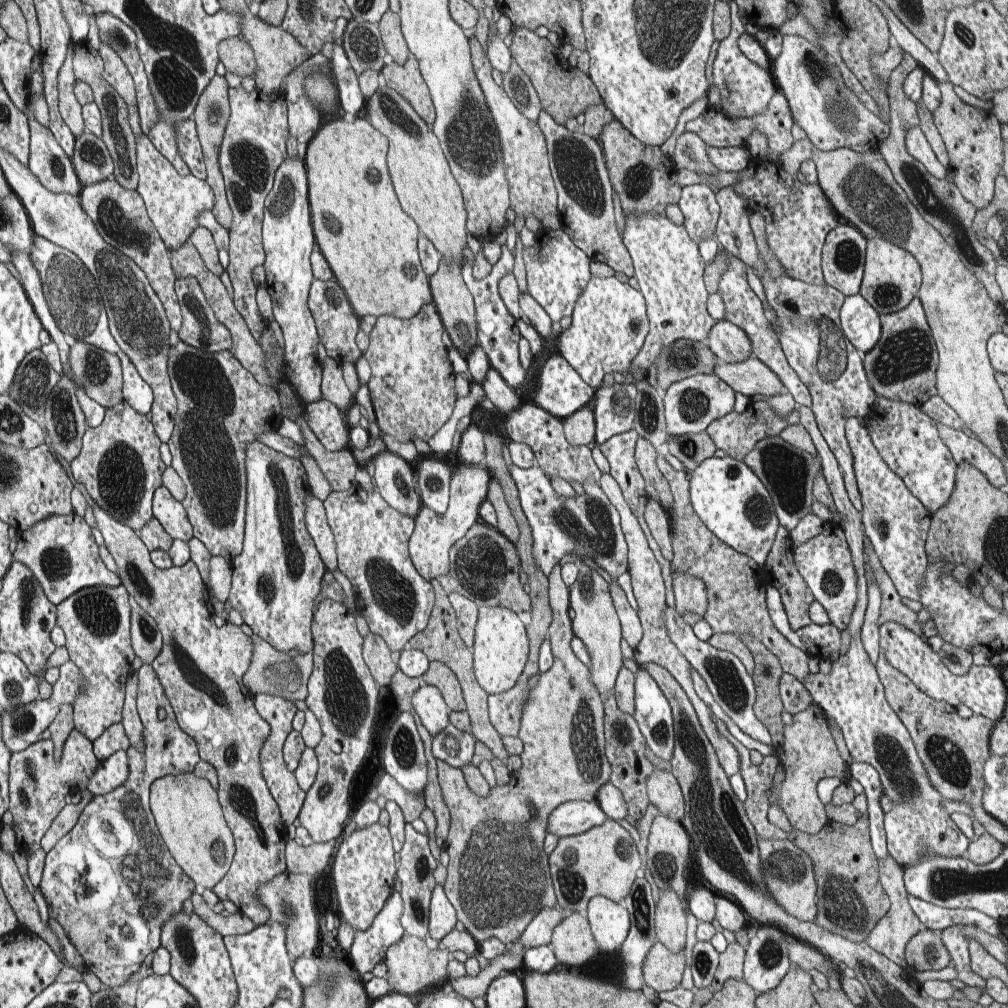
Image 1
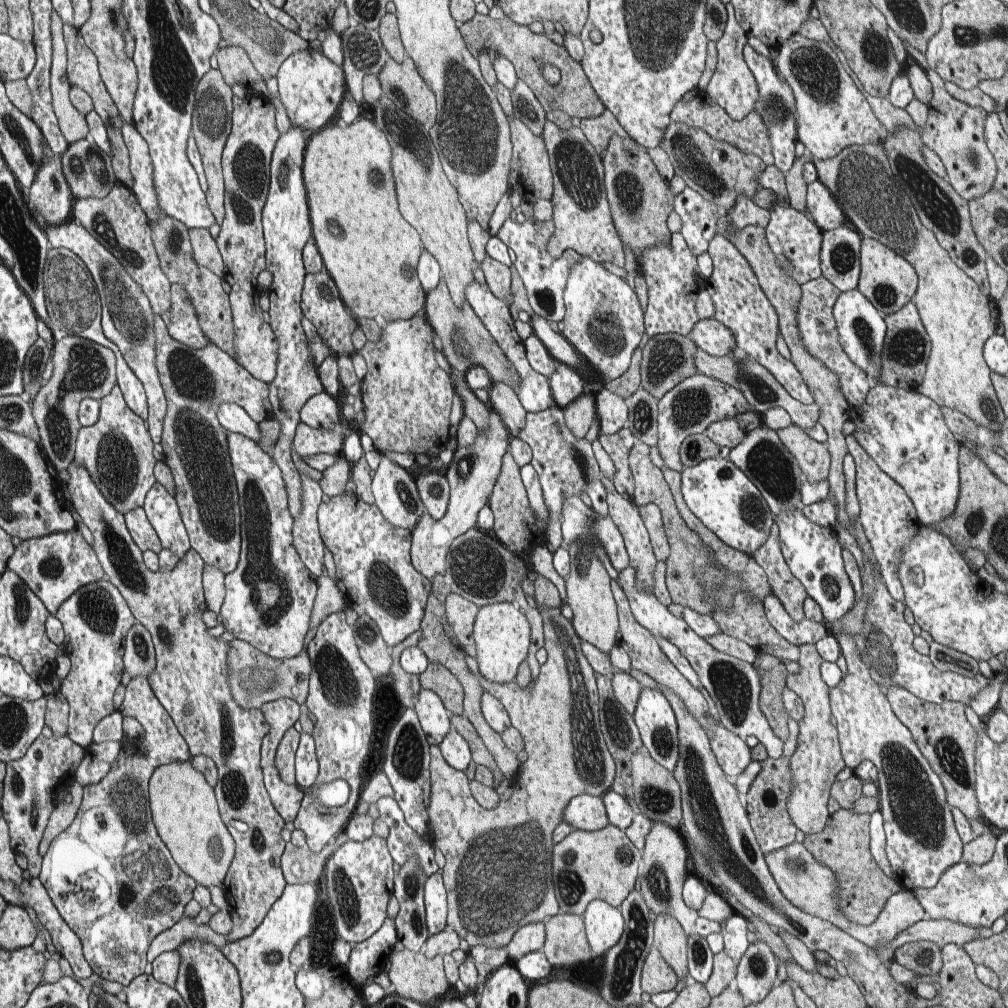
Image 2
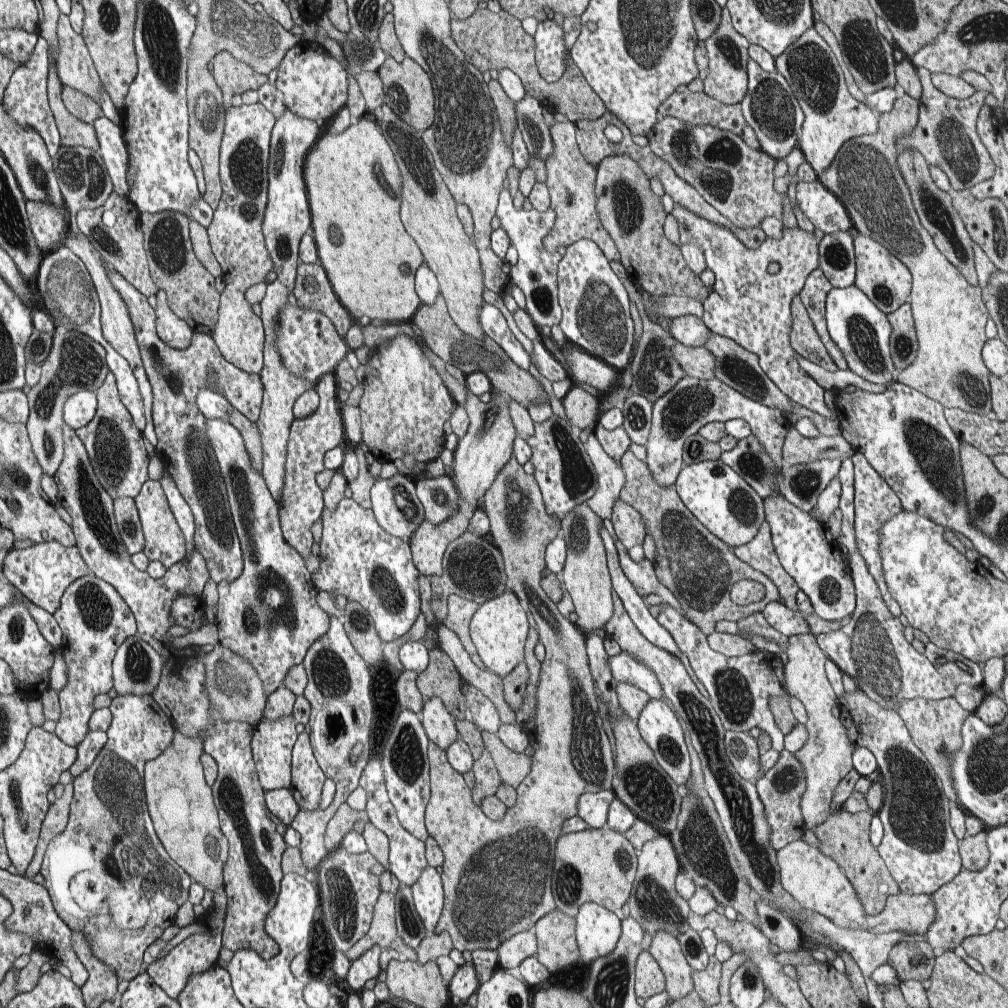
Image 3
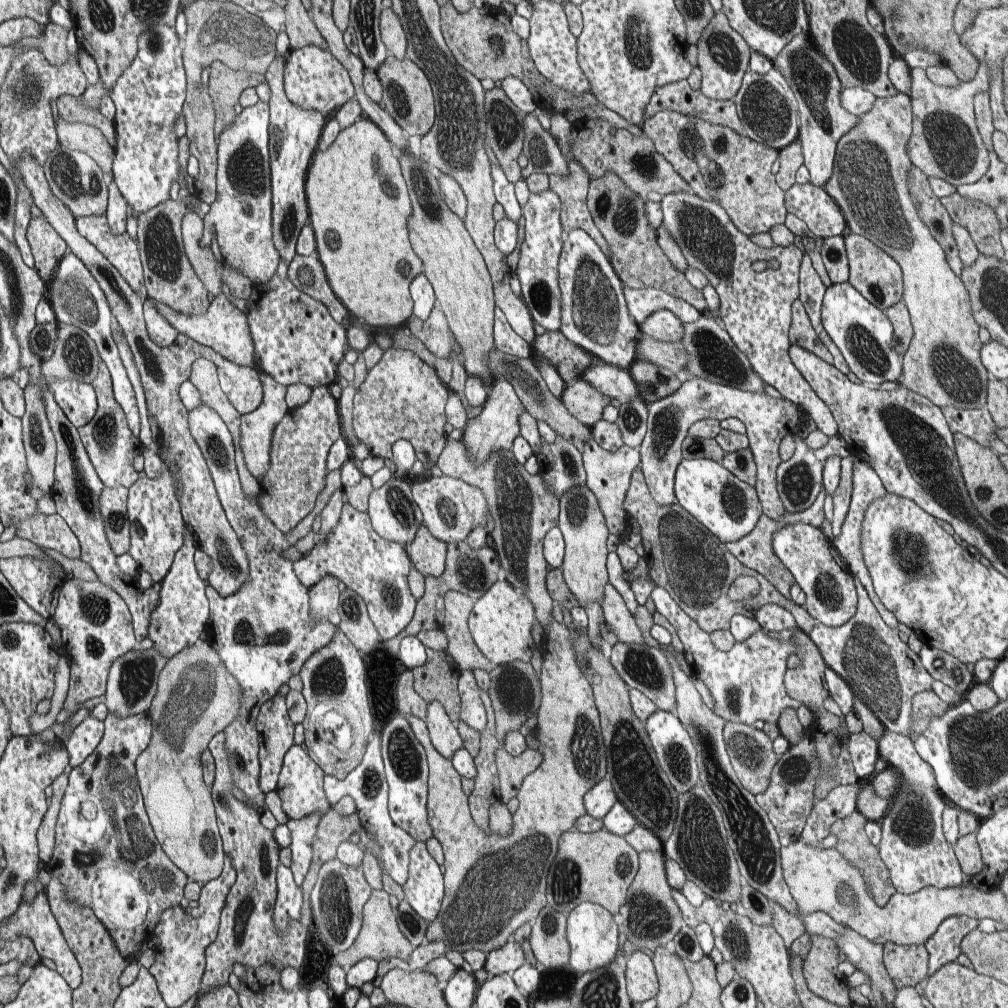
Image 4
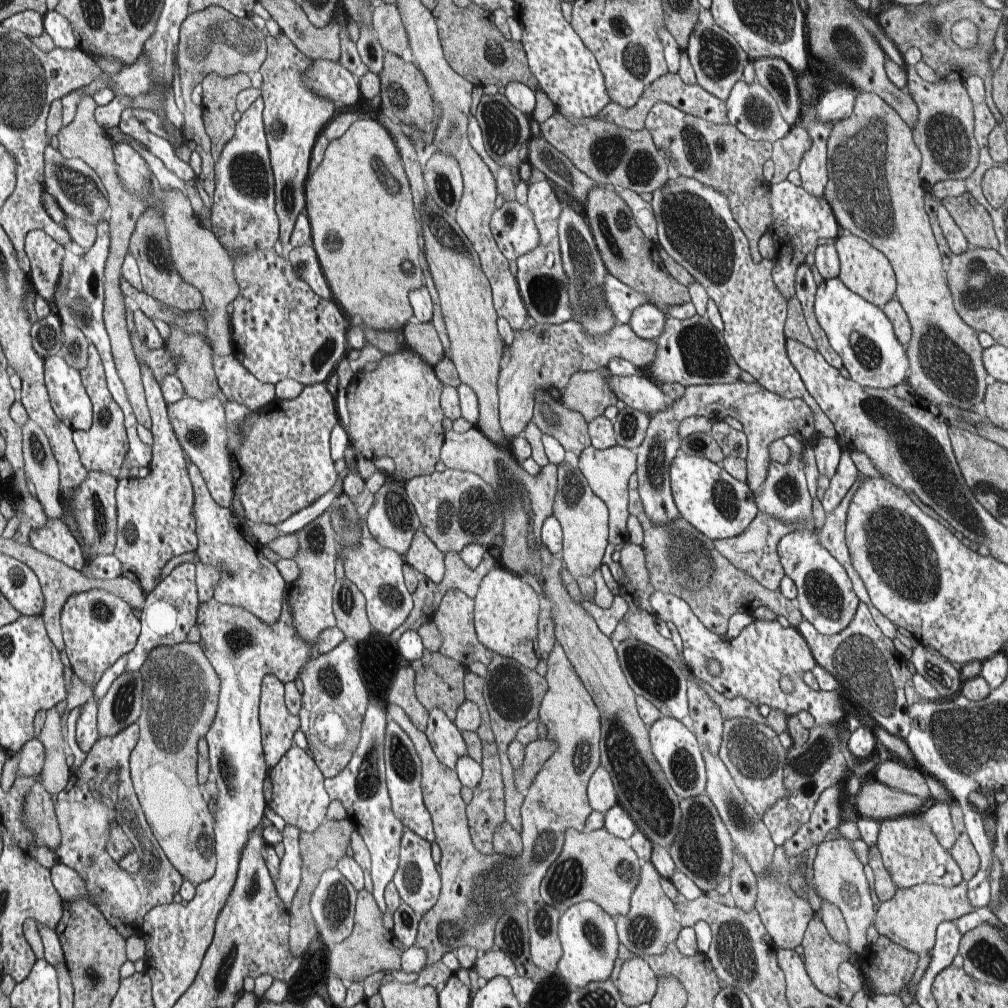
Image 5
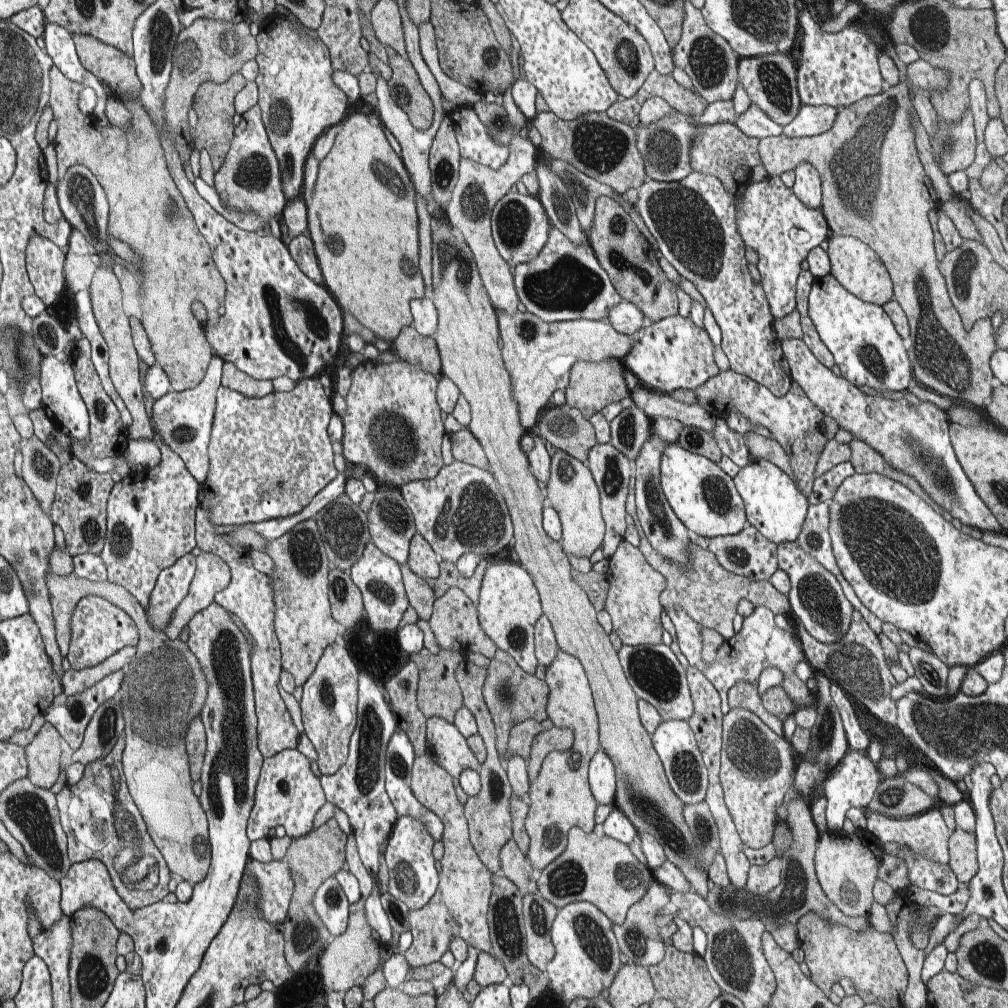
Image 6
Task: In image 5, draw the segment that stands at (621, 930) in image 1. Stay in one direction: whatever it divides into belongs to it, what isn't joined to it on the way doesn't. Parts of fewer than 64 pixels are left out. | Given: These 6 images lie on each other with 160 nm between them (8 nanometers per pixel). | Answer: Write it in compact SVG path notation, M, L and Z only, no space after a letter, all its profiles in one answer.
M592 901L573 904L562 913L558 928L563 955L557 964L557 974L562 976L570 988L582 988L590 981L610 979L620 944L615 921L616 918L612 918Z

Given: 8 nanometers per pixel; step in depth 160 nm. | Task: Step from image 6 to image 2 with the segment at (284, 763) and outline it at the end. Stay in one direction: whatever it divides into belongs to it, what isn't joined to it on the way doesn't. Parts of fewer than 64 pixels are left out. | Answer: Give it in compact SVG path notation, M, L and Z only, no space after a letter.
M302 733L298 754L295 756L295 779L302 788L310 788L319 776L319 757L311 734Z

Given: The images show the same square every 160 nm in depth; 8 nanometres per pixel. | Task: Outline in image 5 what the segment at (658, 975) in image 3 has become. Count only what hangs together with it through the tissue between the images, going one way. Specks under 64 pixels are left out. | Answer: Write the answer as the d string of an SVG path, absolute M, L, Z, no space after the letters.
M634 956L625 960L618 976L617 989L629 1007L649 1003L656 994L658 976L645 958Z

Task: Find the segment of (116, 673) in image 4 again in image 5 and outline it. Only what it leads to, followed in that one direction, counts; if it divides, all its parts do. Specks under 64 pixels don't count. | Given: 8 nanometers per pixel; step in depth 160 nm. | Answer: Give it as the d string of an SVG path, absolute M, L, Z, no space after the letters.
M128 669L112 682L105 696L99 700L97 729L99 738L103 736L117 735L122 729L136 723L143 712L142 708L142 669L133 671Z

